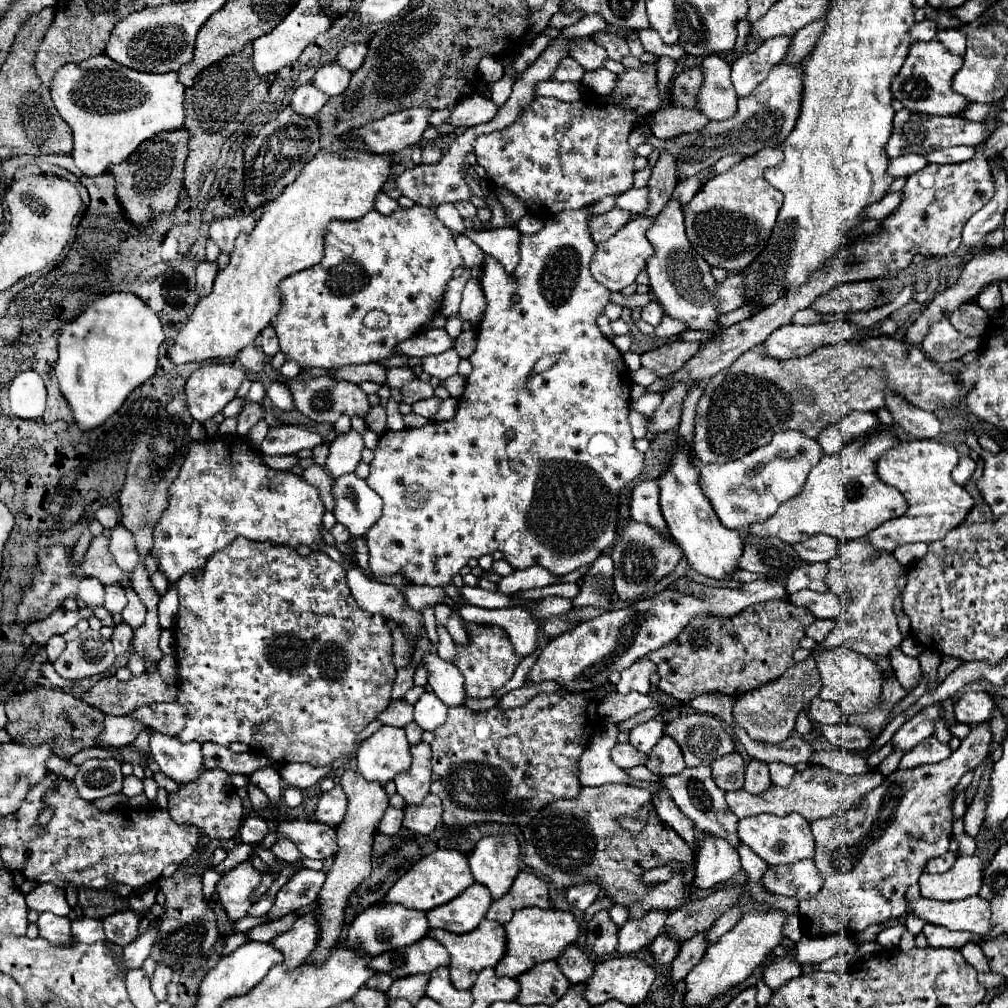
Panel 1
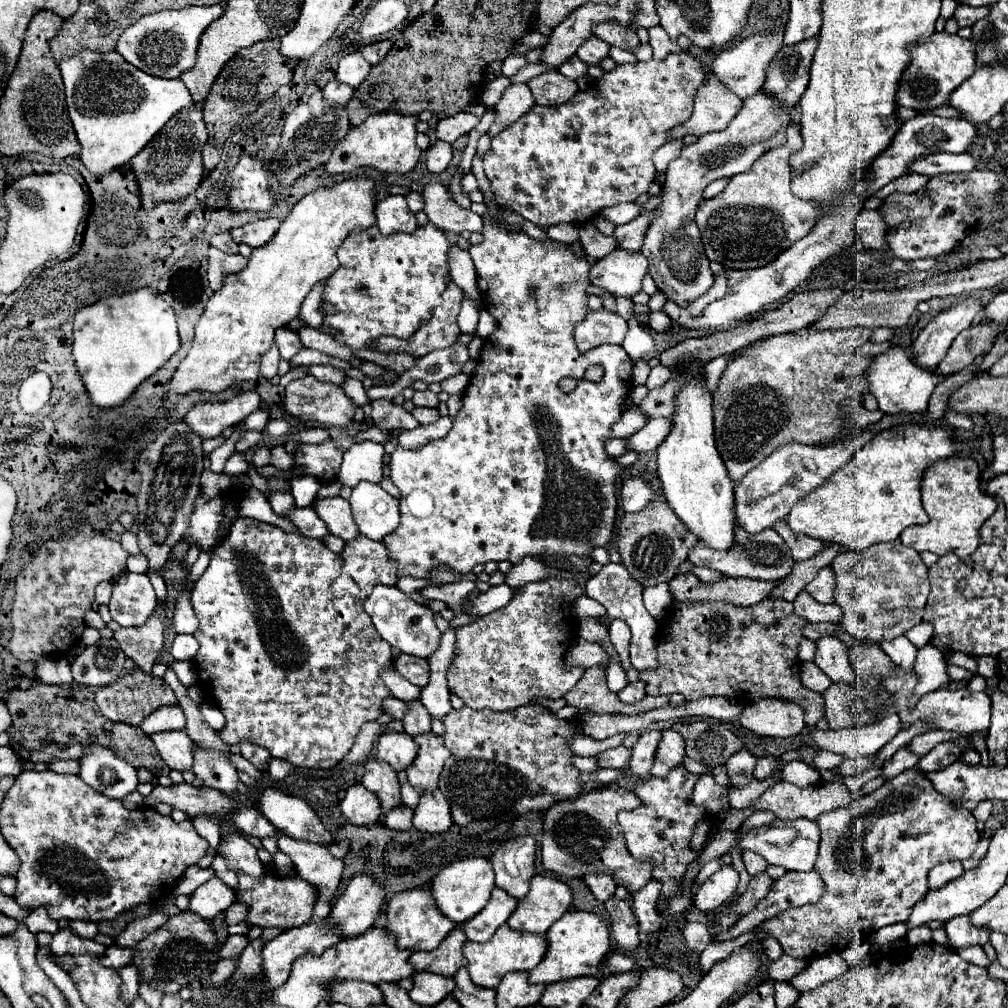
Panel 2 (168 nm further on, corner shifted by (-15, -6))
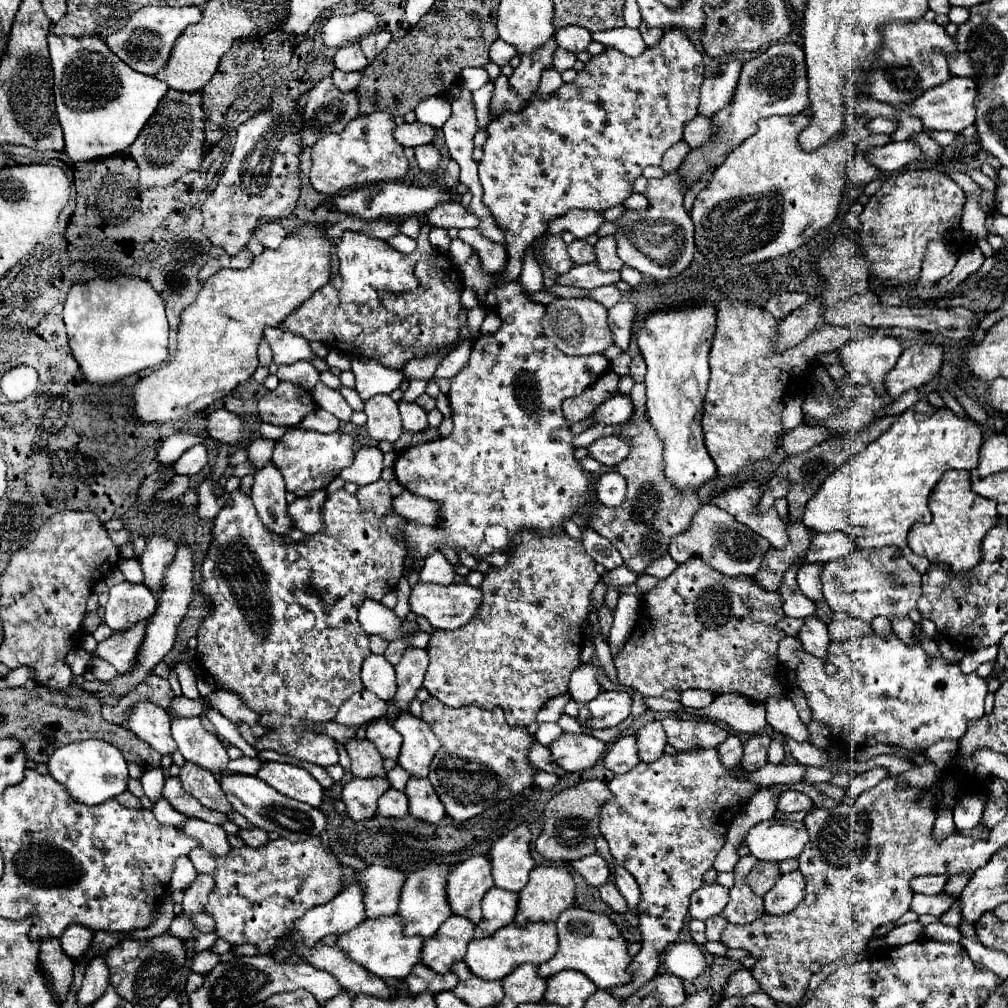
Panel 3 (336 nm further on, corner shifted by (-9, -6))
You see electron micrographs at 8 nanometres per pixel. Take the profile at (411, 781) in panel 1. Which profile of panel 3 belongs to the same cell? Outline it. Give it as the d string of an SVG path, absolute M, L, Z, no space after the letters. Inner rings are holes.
M398 712L398 718L394 720L394 728L402 734L402 750L398 764L408 770L412 776L426 778L428 766L440 748L440 740L436 734L428 728L428 724L410 714L410 712Z

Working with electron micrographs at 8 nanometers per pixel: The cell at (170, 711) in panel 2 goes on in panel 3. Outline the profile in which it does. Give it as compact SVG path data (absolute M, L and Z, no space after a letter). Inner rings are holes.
M178 696L178 698L172 700L168 714L170 716L204 716L208 708L210 708L210 700L208 698L190 700L186 696Z

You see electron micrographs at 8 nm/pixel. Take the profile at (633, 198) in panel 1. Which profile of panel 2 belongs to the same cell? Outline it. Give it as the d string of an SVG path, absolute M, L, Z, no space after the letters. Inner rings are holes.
M632 202L632 204L616 204L612 208L604 208L600 214L604 218L608 218L612 224L620 226L620 224L628 224L630 220L640 216L640 210L642 210L642 204Z

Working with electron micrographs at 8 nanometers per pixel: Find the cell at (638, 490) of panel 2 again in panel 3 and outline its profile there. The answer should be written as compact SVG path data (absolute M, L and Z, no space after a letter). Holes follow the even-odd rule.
M606 472L596 480L594 494L604 506L618 506L626 496L626 482L618 472Z

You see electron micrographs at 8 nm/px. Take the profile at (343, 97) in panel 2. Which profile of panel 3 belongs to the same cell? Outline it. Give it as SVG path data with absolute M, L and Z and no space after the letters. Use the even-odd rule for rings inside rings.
M332 72L332 78L340 90L356 90L362 78L362 72Z

